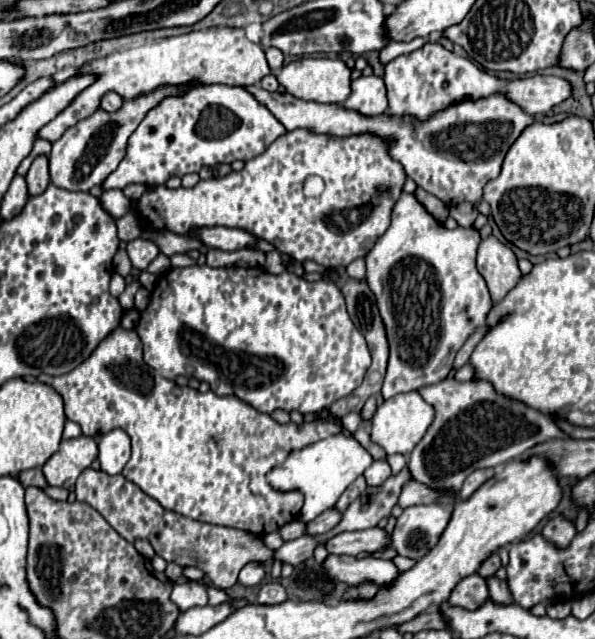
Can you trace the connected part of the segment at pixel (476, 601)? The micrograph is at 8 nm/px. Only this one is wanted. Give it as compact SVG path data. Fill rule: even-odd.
M472 573L468 577L464 577L452 591L448 603L452 607L462 607L468 611L474 611L478 607L482 607L486 601L490 599L488 593L488 583L484 577L480 577L478 573Z

